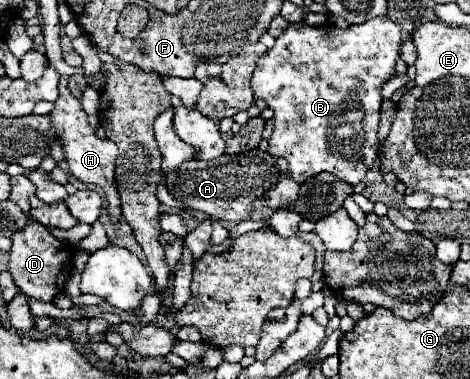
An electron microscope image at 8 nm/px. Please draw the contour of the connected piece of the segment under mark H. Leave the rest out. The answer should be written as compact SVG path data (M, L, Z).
M62 76L60 78L60 98L54 102L54 110L50 112L52 118L52 128L56 132L56 138L60 138L64 142L64 154L66 154L66 162L70 166L70 172L84 184L94 184L100 186L106 194L106 202L108 202L108 216L112 224L118 224L122 218L122 210L120 210L120 194L116 190L116 182L114 182L114 160L118 154L118 148L114 142L102 142L96 136L96 130L90 126L88 116L80 104L80 100L76 100L70 90L68 90L68 78Z

